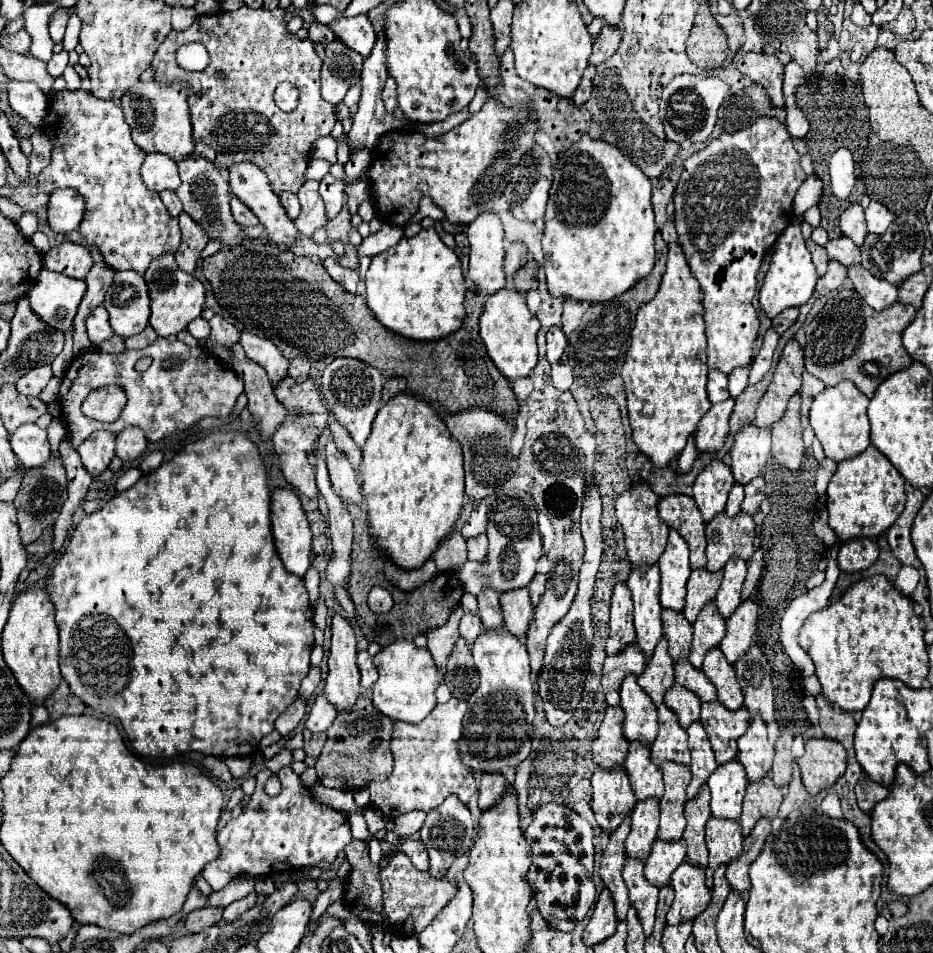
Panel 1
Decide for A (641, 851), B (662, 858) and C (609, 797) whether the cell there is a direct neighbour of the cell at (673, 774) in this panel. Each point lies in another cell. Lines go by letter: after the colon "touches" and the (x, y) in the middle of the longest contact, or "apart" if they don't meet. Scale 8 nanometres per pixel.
A: touches (658, 818)
B: touches (669, 840)
C: apart

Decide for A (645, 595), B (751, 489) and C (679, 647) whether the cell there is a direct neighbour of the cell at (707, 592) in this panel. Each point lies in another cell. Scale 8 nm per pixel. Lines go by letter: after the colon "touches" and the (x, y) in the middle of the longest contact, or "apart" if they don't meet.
A: apart
B: apart
C: touches (685, 617)

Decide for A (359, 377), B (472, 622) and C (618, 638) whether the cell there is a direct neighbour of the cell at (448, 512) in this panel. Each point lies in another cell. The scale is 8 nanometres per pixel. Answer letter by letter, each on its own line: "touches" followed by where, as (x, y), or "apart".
A: touches (372, 424)
B: apart
C: apart

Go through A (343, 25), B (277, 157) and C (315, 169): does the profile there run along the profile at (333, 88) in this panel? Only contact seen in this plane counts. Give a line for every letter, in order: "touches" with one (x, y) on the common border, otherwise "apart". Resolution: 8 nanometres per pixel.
A: touches (349, 47)
B: touches (320, 86)
C: apart

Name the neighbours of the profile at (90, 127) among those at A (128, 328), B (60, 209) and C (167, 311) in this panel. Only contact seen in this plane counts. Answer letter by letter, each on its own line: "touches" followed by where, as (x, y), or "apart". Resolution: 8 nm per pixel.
A: touches (129, 269)
B: touches (79, 194)
C: touches (155, 259)

